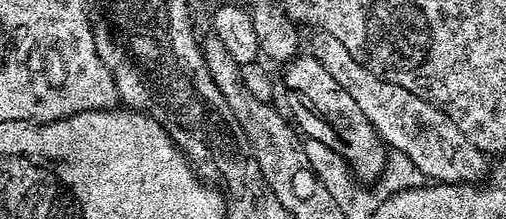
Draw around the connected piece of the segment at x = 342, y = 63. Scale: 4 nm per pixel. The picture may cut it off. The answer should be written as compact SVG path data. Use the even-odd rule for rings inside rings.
M315 30L311 35L309 54L332 73L336 85L360 105L364 117L376 129L391 152L402 152L427 180L435 183L474 183L488 175L488 159L440 109L416 93L408 93L401 85L392 85L366 69L348 52L336 37L327 31ZM487 162L487 163L486 163Z

